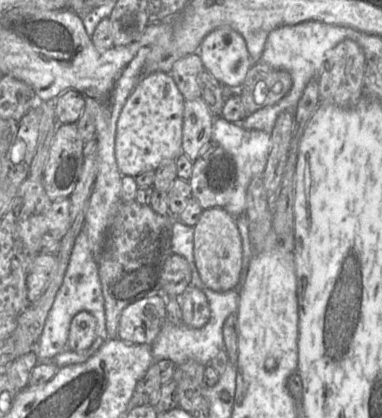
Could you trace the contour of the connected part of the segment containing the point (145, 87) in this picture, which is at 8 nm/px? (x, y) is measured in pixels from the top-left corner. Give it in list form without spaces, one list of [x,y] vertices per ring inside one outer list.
[[[155,71],[142,76],[128,96],[117,121],[115,157],[123,175],[136,177],[138,174],[155,170],[165,160],[176,159],[182,153],[182,127],[185,99],[169,73]]]

